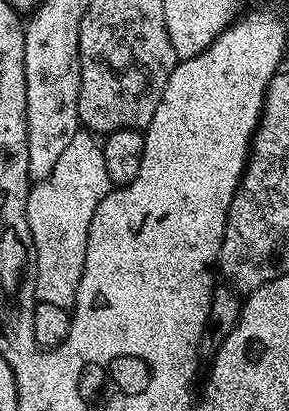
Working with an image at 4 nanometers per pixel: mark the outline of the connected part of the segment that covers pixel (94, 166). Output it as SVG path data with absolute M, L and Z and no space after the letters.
M78 131L51 175L28 190L25 221L37 252L37 301L55 303L64 309L74 304L85 270L91 219L95 219L95 207L99 207L111 188L101 147L102 142L92 132Z

